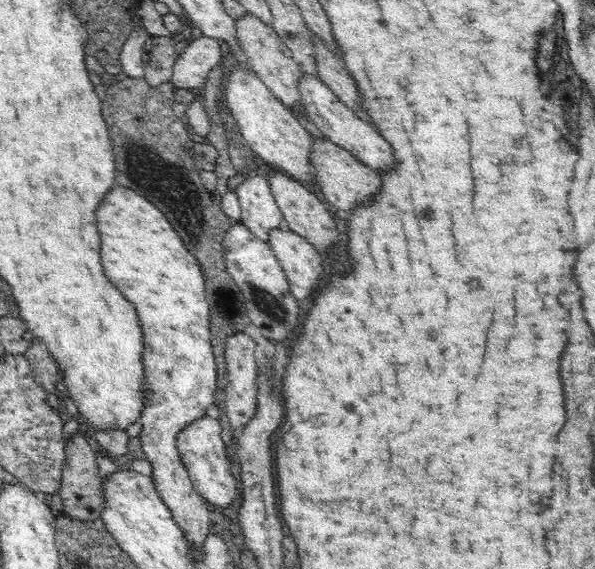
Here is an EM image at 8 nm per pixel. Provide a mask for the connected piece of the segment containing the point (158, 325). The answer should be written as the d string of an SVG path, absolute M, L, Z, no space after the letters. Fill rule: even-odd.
M125 187L125 189L113 191L113 193L107 197L107 203L101 205L101 209L99 209L99 213L97 213L97 229L99 229L99 235L101 235L101 261L103 261L103 269L105 269L107 277L111 277L111 283L113 283L113 285L119 285L119 291L127 297L127 301L133 303L135 311L139 313L139 319L141 319L139 323L141 323L141 329L143 329L143 335L145 335L145 339L143 339L143 345L145 345L145 349L143 349L143 367L145 367L145 369L143 369L145 407L143 408L142 416L139 417L138 420L142 425L142 431L140 433L142 450L145 451L145 455L147 455L146 459L149 459L149 463L152 465L152 480L154 481L156 490L167 504L175 521L178 522L178 525L182 528L182 533L189 540L194 552L198 552L203 541L211 534L210 509L204 497L200 496L194 488L192 479L189 479L190 475L187 469L185 469L185 465L181 463L182 457L178 452L177 437L178 433L189 425L191 421L198 420L199 417L206 415L205 410L211 407L213 402L218 400L219 371L216 359L213 359L212 343L209 343L209 339L211 339L211 335L209 335L209 303L207 303L207 299L205 299L205 279L203 279L203 271L201 271L197 259L185 249L181 237L173 231L171 223L163 217L163 213L161 213L155 205L151 205L151 201L147 201L145 197L139 199L139 195L137 195L135 191L131 191L131 189L127 189L127 187Z

